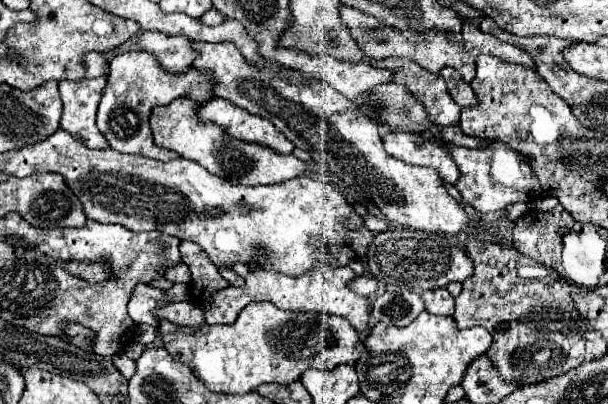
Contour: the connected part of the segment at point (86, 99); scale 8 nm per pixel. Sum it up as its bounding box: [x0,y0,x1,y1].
[60,78,110,148]

